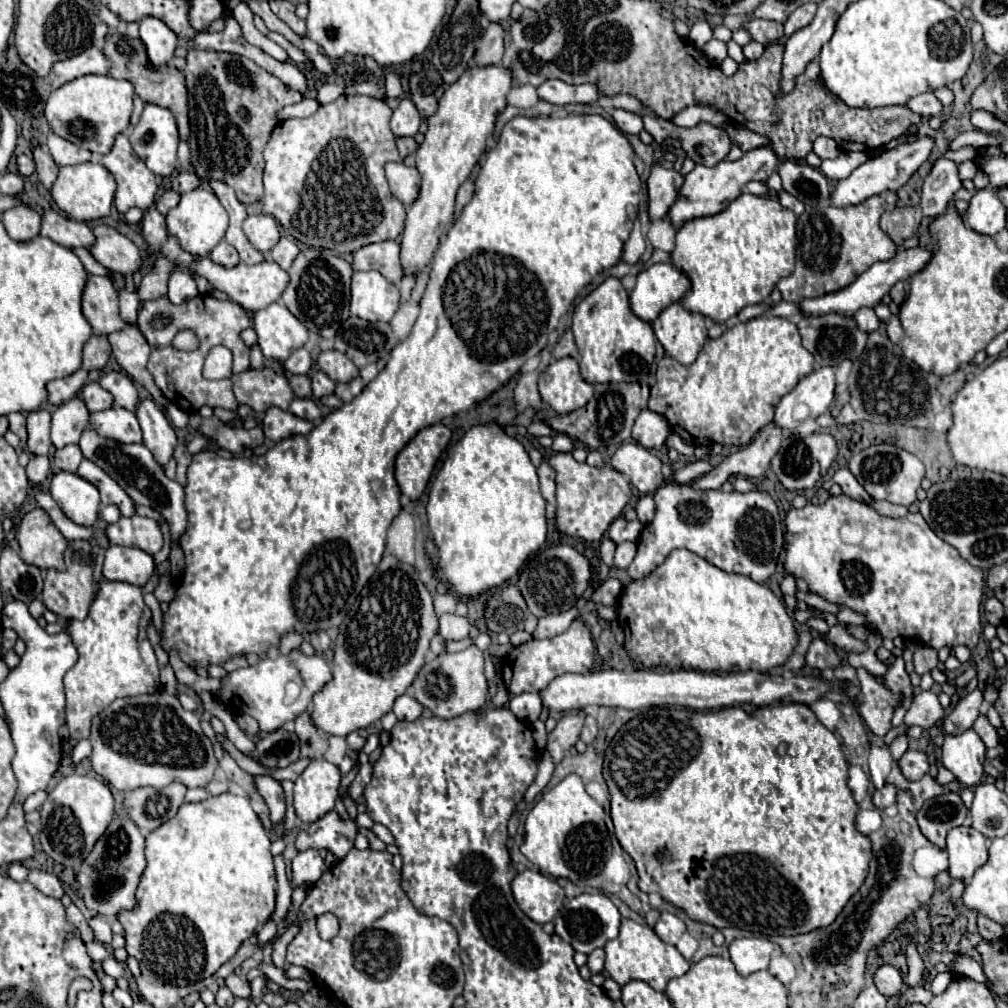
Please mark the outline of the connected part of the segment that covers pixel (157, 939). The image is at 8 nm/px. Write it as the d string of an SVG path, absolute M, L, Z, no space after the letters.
M224 792L220 796L212 796L212 798L206 798L196 804L182 804L174 818L170 818L166 824L162 824L162 828L156 828L154 832L150 832L146 836L146 860L148 860L148 866L142 874L142 880L140 880L140 886L136 892L138 904L132 912L122 912L122 916L118 918L126 930L126 950L130 956L134 956L140 962L142 976L152 976L164 984L174 984L174 986L190 986L194 982L200 982L200 980L212 976L224 962L228 962L236 954L238 946L256 932L258 924L266 922L270 918L270 914L274 912L276 874L274 874L274 862L272 862L272 854L270 854L270 838L266 836L266 830L264 830L260 818L252 810L250 800L244 796L234 796L234 794Z

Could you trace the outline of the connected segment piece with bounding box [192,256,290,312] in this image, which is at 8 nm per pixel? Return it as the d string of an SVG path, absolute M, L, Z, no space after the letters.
M202 256L202 258L196 260L196 264L192 266L192 270L198 272L200 276L204 276L216 290L226 292L232 302L240 304L248 312L258 312L258 310L270 306L272 302L280 300L282 292L286 290L288 282L290 282L288 274L282 268L278 268L278 264L274 264L270 260L266 260L262 264L254 264L254 266L248 266L248 264L240 262L234 268L222 268L218 264L214 264L212 260L208 260L208 256Z

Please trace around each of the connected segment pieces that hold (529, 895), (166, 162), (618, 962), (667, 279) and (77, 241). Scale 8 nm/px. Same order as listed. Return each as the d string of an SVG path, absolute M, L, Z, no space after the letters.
M524 870L512 880L512 892L520 910L534 922L552 922L564 904L564 890L554 878L536 870Z
M146 104L140 122L130 134L134 152L158 176L170 176L176 168L178 128L172 112L156 104Z
M626 918L620 924L620 936L616 940L610 940L604 946L604 950L606 950L606 972L620 986L628 984L630 980L644 980L656 992L664 992L668 980L686 974L690 968L690 962L684 960L684 956L676 950L676 946L662 942L650 926L642 926Z
M654 264L638 274L636 286L630 292L632 312L642 320L652 322L664 308L680 302L688 288L690 280L672 264Z
M54 208L44 210L40 236L48 236L50 240L54 240L66 248L72 248L72 246L90 248L90 244L94 244L94 234L84 222L66 218L66 216L58 214Z

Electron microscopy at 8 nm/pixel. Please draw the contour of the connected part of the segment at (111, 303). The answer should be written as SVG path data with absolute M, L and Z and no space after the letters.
M88 276L82 312L96 336L108 336L126 326L118 314L118 290L106 276Z

